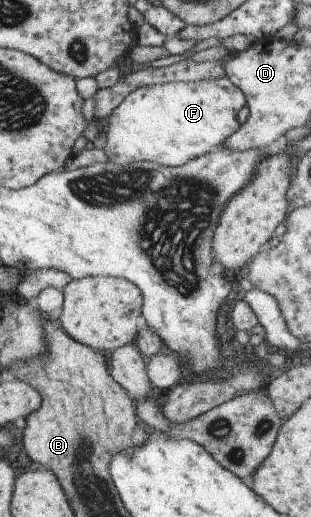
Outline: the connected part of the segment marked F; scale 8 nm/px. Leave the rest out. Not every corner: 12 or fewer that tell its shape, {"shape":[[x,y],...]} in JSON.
{"shape":[[226,76],[138,86],[104,156],[182,166],[241,126]]}

